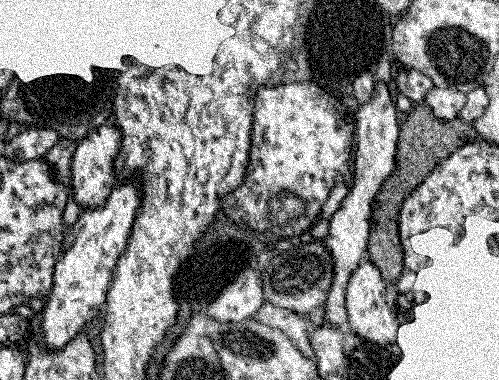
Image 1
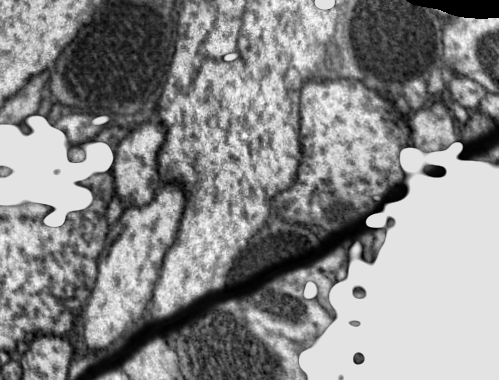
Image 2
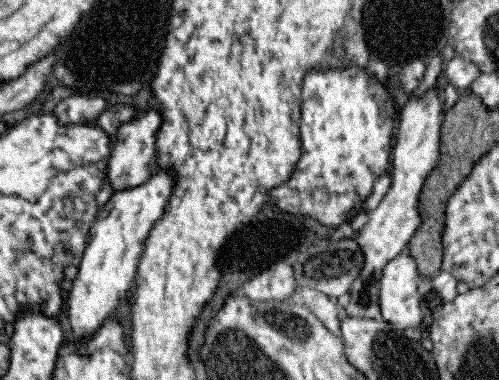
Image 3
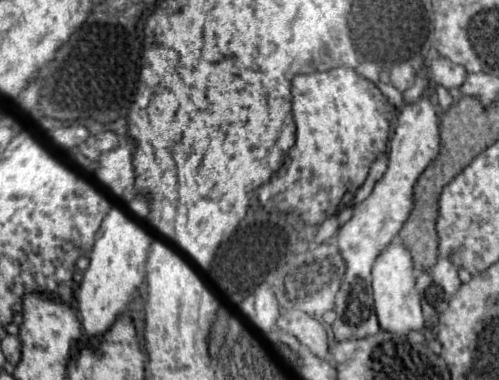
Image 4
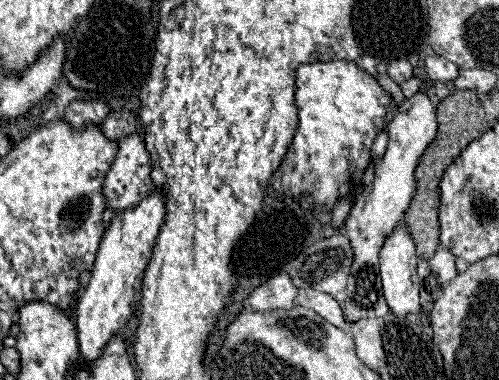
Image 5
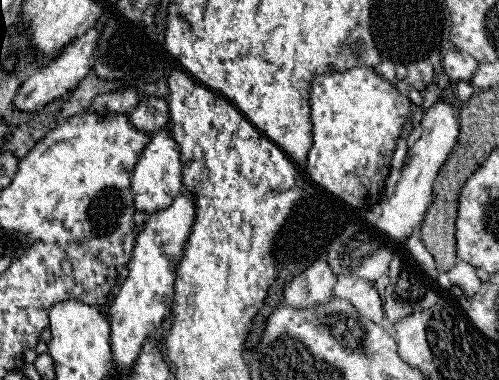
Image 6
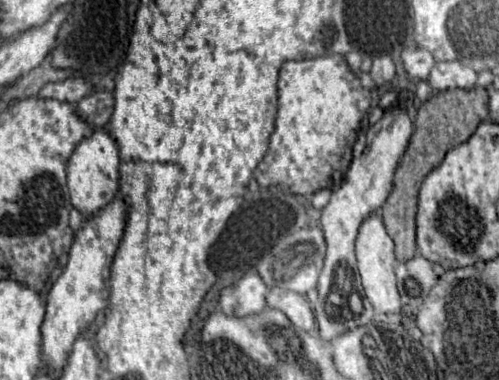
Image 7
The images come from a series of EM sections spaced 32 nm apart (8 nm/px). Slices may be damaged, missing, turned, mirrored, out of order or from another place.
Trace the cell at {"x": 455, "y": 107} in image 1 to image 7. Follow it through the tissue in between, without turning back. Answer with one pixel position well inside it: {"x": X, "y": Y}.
{"x": 446, "y": 75}

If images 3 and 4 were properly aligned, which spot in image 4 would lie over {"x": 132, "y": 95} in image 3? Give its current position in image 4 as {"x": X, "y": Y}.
{"x": 111, "y": 125}

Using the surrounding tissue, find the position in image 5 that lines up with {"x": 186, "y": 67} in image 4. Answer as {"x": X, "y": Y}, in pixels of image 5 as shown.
{"x": 199, "y": 54}

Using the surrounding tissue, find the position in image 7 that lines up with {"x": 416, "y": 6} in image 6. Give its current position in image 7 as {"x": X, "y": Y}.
{"x": 383, "y": 1}

